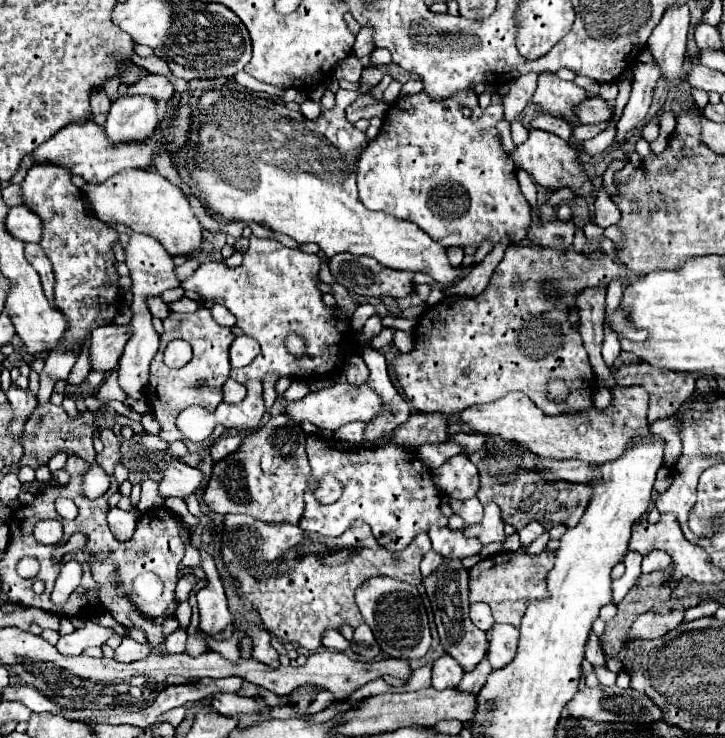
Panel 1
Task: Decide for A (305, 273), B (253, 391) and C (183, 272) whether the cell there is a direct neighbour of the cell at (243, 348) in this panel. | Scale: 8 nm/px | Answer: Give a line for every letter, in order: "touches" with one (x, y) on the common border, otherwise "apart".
A: touches (258, 352)
B: apart
C: apart

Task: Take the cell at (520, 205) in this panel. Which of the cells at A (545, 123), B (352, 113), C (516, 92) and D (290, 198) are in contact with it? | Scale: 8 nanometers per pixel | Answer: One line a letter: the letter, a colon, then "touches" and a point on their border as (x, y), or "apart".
A: apart
B: touches (386, 112)
C: touches (503, 109)
D: touches (389, 213)

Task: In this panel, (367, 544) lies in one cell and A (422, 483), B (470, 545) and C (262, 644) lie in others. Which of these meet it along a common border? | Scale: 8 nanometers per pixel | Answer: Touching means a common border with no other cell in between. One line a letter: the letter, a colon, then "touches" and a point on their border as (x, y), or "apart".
A: touches (371, 532)
B: touches (429, 540)
C: touches (266, 630)

